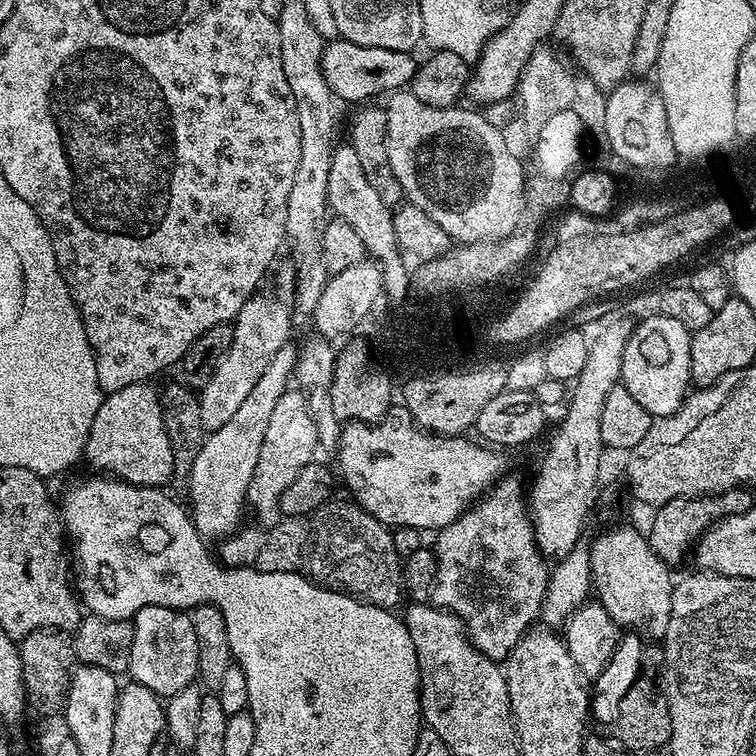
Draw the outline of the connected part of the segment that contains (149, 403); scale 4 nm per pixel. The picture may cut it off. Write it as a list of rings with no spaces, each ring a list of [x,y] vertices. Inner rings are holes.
[[[148,382],[122,386],[122,390],[109,392],[101,399],[98,414],[94,414],[94,426],[90,426],[90,434],[86,438],[82,457],[85,465],[88,463],[92,470],[99,470],[115,479],[143,488],[160,488],[171,481],[174,455],[171,454],[171,442],[164,429],[161,393],[156,388],[152,389],[152,386]]]

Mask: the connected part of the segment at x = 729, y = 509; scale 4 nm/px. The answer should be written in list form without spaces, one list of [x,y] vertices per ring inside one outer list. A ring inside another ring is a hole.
[[[747,487],[731,488],[725,492],[716,492],[713,496],[683,496],[682,498],[674,498],[670,502],[666,502],[661,508],[655,509],[652,515],[652,529],[647,529],[646,535],[648,544],[654,550],[654,554],[658,558],[662,558],[664,563],[669,566],[680,564],[684,560],[684,555],[691,553],[696,547],[696,541],[712,527],[718,520],[724,520],[728,516],[734,514],[742,514],[746,510],[754,507],[754,500]]]

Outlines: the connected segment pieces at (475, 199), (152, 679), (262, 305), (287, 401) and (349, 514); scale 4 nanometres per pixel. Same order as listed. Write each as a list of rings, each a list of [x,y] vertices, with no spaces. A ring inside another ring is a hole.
[[[410,90],[391,93],[384,108],[390,170],[394,170],[394,178],[398,178],[407,203],[418,206],[418,210],[434,218],[434,222],[446,230],[449,241],[472,243],[505,237],[515,230],[522,218],[526,183],[524,168],[519,158],[508,149],[505,133],[490,126],[483,111],[464,107],[426,106],[426,102],[418,102]]]
[[[147,604],[132,620],[134,646],[130,646],[127,675],[135,683],[149,688],[154,695],[167,698],[196,684],[198,670],[198,637],[194,634],[192,617],[187,611]]]
[[[257,294],[250,297],[248,301],[244,303],[244,305],[242,306],[242,310],[238,313],[234,323],[232,324],[232,328],[233,328],[232,345],[230,346],[228,352],[225,353],[225,355],[218,362],[216,369],[213,372],[213,376],[210,377],[209,381],[206,382],[204,384],[204,387],[199,389],[198,392],[198,397],[200,399],[200,406],[201,406],[202,422],[204,423],[205,429],[208,430],[215,430],[226,425],[226,422],[230,421],[230,418],[232,418],[233,415],[237,413],[238,406],[240,406],[241,403],[245,401],[246,396],[248,395],[248,393],[250,393],[250,390],[252,390],[253,387],[257,385],[258,378],[261,377],[263,370],[265,370],[266,368],[266,364],[270,362],[270,358],[272,358],[274,354],[277,353],[279,347],[282,347],[284,343],[290,340],[290,334],[288,334],[288,331],[291,330],[292,324],[290,321],[288,321],[288,312],[286,309],[284,309],[284,304],[282,301],[275,300],[275,298],[272,296],[263,296],[263,294]]]
[[[287,390],[275,403],[270,422],[267,423],[265,438],[262,441],[261,453],[249,484],[246,499],[247,507],[256,515],[256,520],[264,524],[265,529],[272,528],[282,519],[280,499],[290,487],[290,482],[310,463],[313,463],[315,452],[318,452],[320,439],[314,418],[308,409],[308,398],[303,391]]]
[[[333,498],[312,513],[306,545],[306,572],[313,584],[379,608],[397,607],[400,592],[402,596],[402,558],[394,550],[391,529],[348,498]]]

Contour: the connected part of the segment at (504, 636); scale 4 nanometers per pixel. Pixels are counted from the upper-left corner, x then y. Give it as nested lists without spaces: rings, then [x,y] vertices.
[[[511,478],[500,480],[472,507],[464,509],[464,513],[450,522],[450,526],[439,529],[435,536],[436,581],[432,583],[431,603],[460,617],[472,645],[486,654],[486,658],[497,662],[507,661],[525,632],[537,623],[550,575],[549,561],[536,545],[536,530],[526,507],[525,485],[523,488]]]

